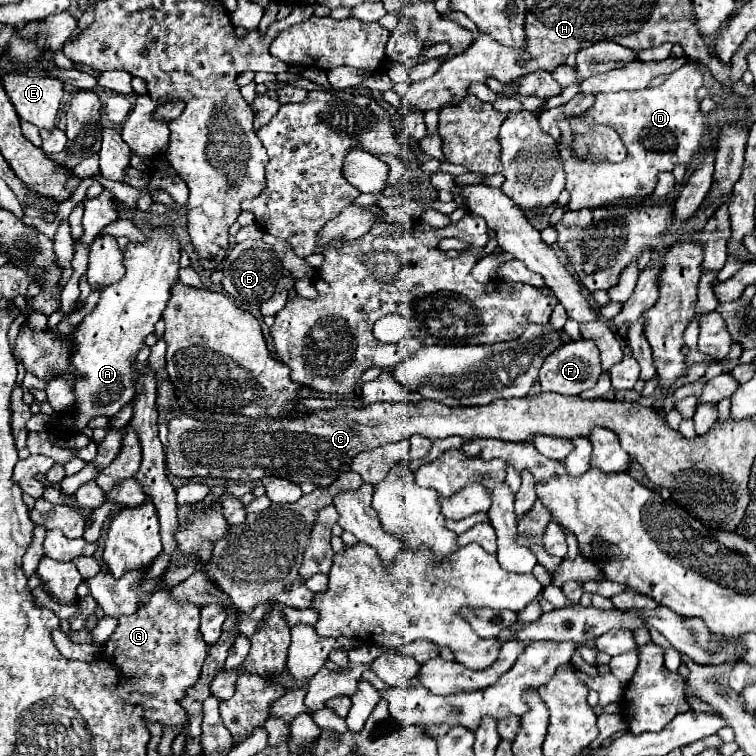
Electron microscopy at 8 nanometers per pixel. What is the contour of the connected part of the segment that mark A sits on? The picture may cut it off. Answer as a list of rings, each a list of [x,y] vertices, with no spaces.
[[[156,226],[146,234],[144,242],[130,242],[124,248],[124,268],[126,274],[120,282],[106,286],[100,294],[96,308],[82,320],[82,324],[74,330],[74,354],[70,360],[76,362],[76,370],[80,376],[74,380],[74,394],[78,410],[72,414],[63,414],[58,430],[68,434],[68,430],[82,430],[96,416],[116,416],[134,396],[134,362],[138,350],[144,346],[144,338],[154,330],[154,324],[160,320],[166,302],[170,298],[170,288],[178,280],[178,260],[180,260],[180,244],[172,226]]]

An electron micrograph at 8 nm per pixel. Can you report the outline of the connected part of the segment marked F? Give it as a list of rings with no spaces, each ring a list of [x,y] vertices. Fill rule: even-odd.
[[[580,338],[578,341],[571,340],[544,360],[540,369],[540,384],[542,384],[542,390],[546,392],[578,396],[580,392],[592,388],[600,374],[602,374],[602,368],[600,368],[600,356],[598,356],[596,344],[592,340]]]

